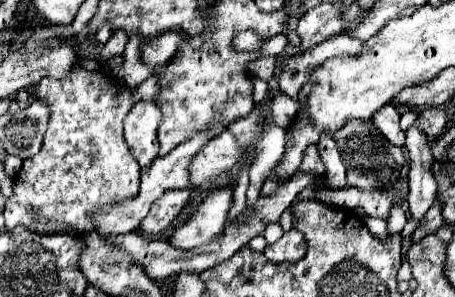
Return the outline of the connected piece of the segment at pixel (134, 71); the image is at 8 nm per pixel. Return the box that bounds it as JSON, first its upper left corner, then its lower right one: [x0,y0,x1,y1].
[118,35,158,89]

